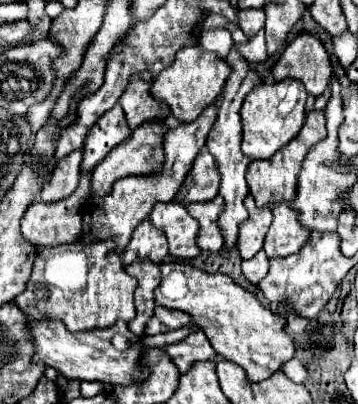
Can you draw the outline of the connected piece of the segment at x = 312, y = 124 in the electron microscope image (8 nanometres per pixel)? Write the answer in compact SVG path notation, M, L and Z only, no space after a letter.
M307 112L307 120L301 128L301 132L297 134L297 138L293 138L285 148L281 148L281 152L277 152L277 156L269 158L269 160L253 160L247 168L247 184L251 190L251 196L255 198L257 208L267 208L269 204L277 204L277 202L291 202L297 194L297 174L301 170L301 164L309 152L309 148L317 142L321 142L325 138L325 116L321 116L321 112Z

